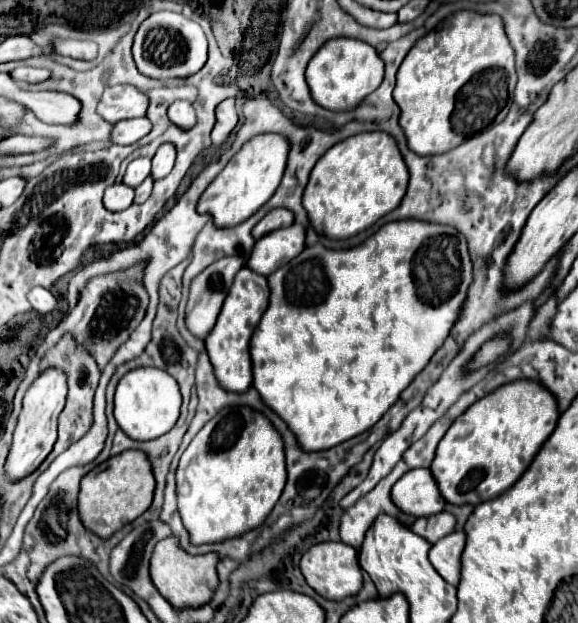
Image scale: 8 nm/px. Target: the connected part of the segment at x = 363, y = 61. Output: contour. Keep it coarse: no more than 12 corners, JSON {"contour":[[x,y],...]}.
{"contour":[[356,38],[322,44],[306,68],[314,101],[358,106],[384,78]]}

